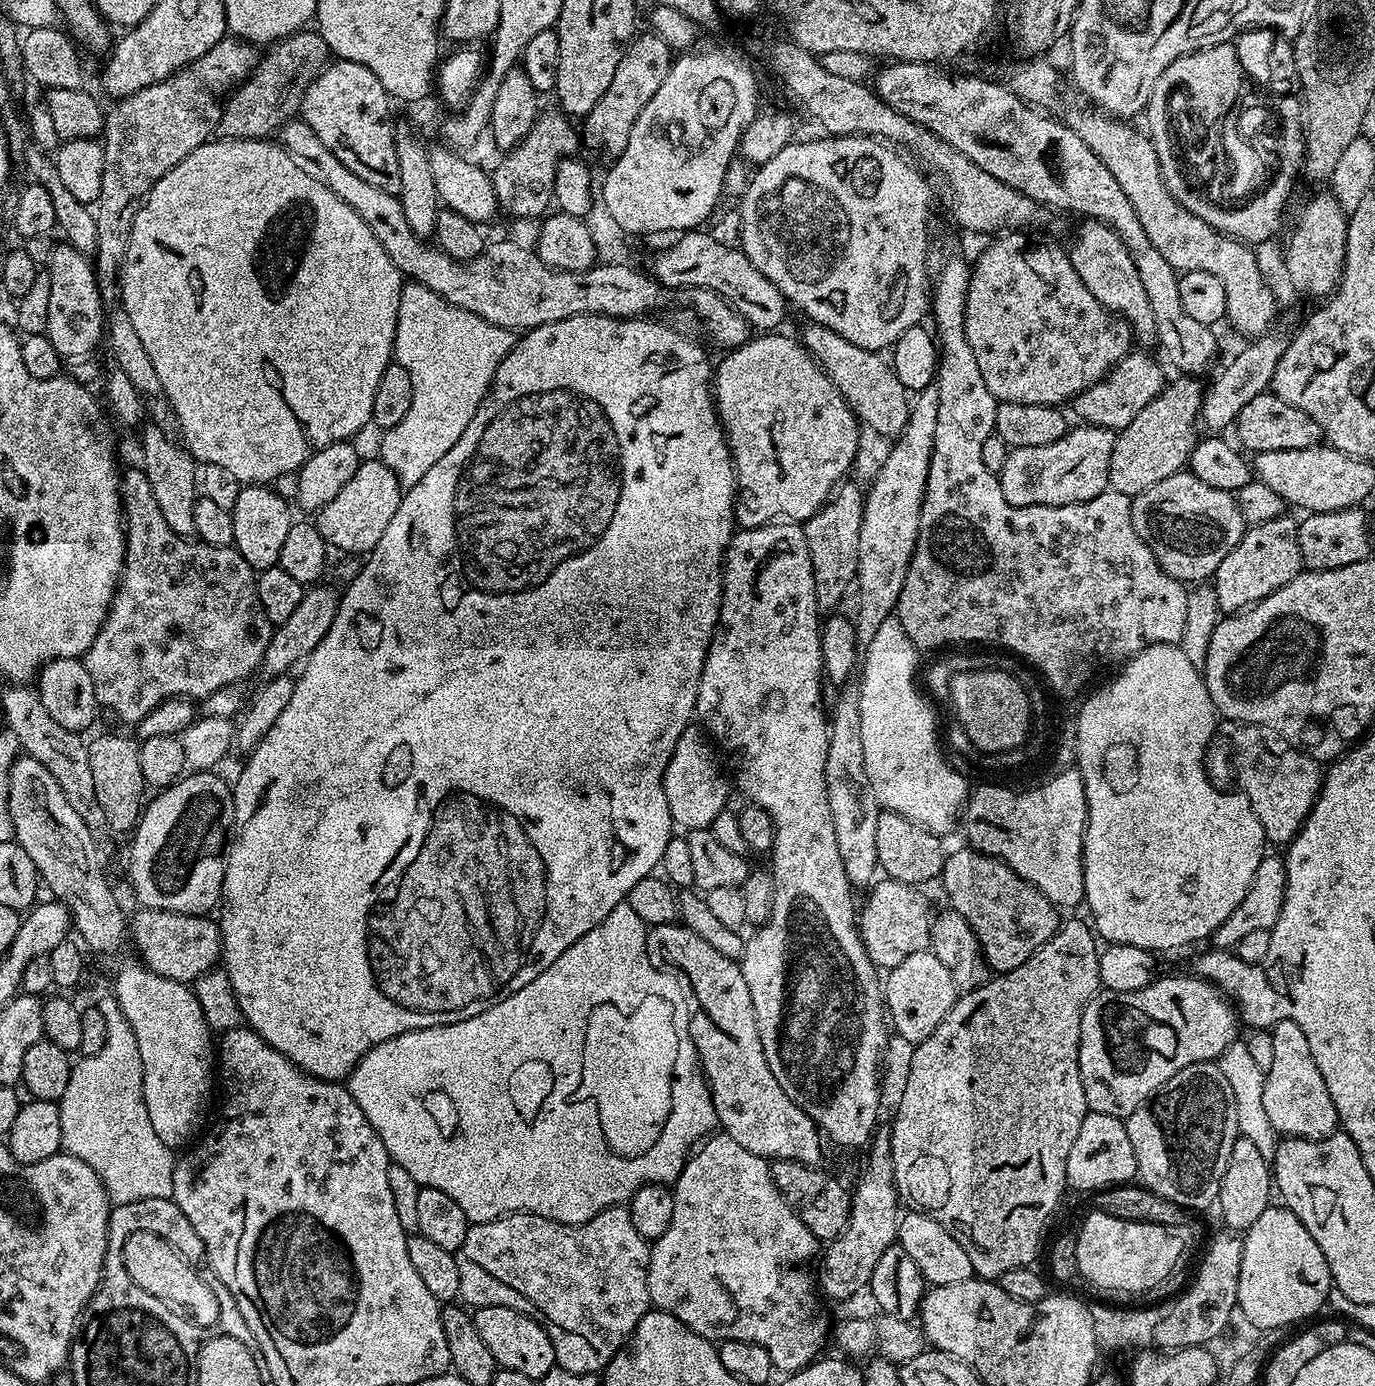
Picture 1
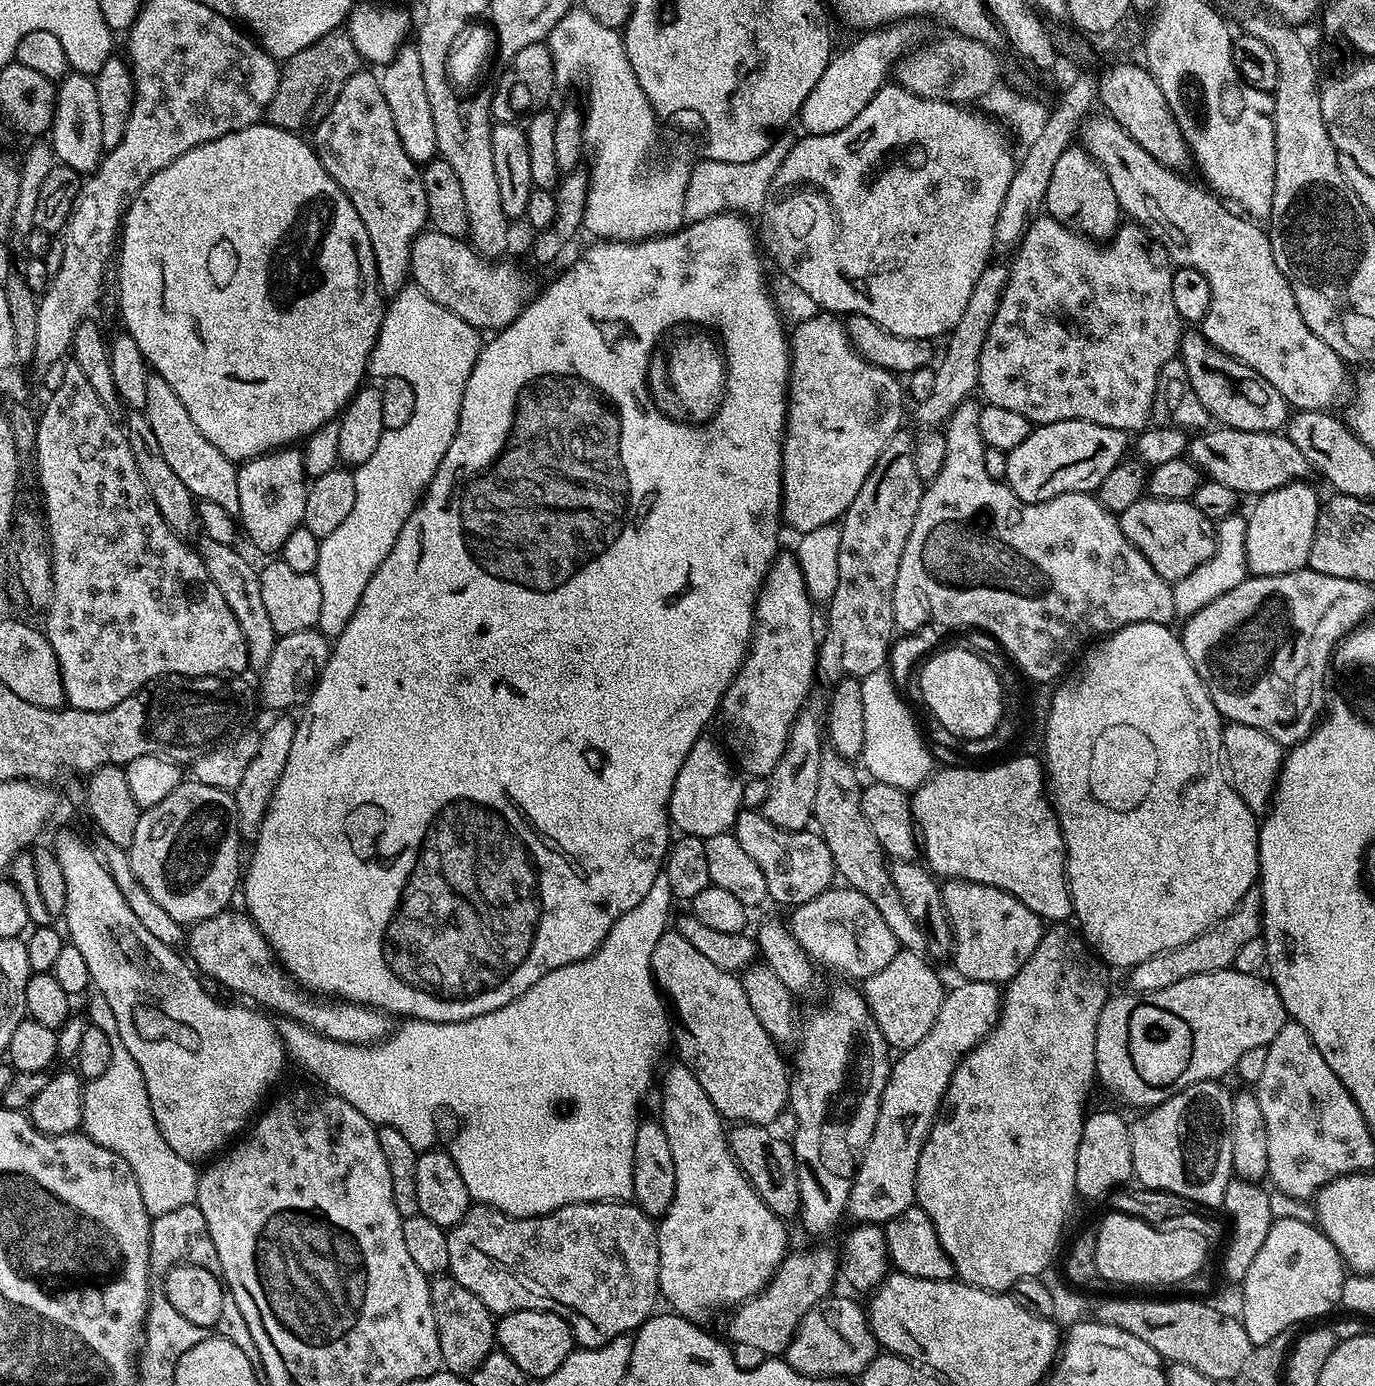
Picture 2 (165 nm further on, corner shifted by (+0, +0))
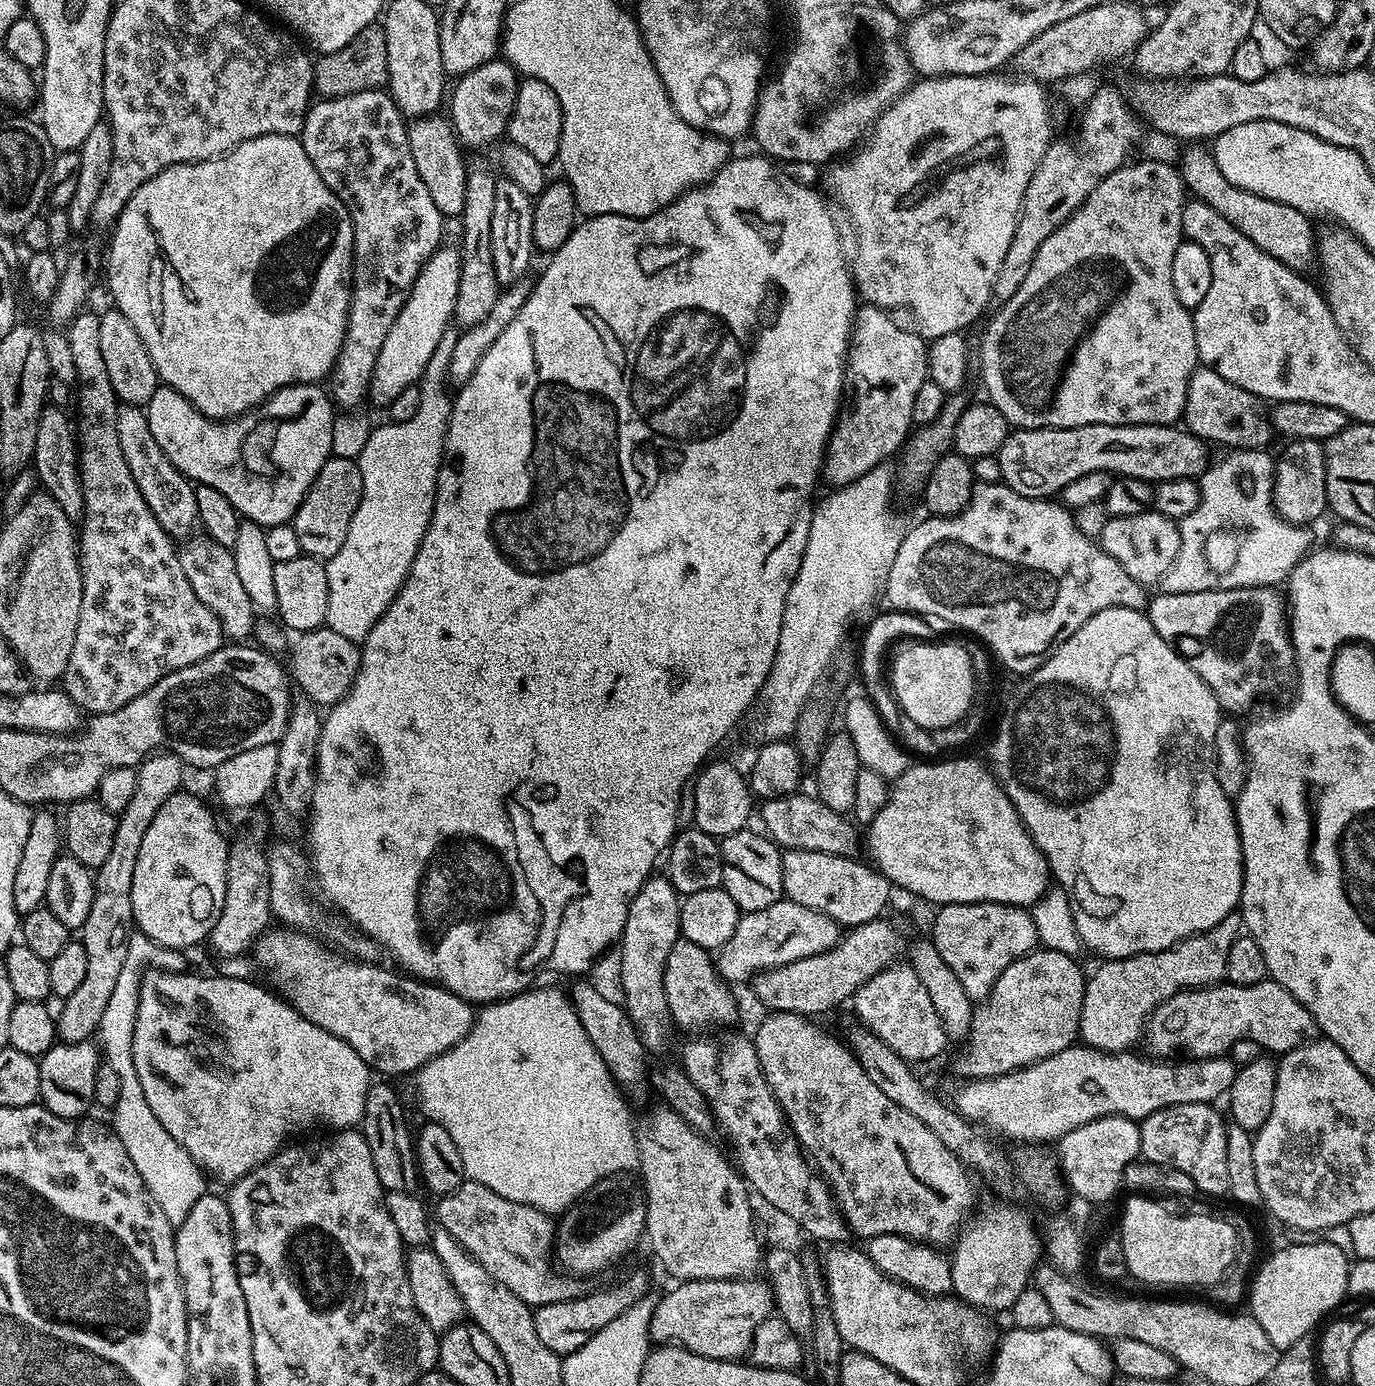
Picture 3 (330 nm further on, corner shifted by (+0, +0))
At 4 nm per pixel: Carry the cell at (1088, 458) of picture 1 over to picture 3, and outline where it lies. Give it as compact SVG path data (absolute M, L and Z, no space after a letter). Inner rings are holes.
M1123 424L1122 426L1078 426L1077 428L1026 428L1013 431L999 450L1002 481L1023 496L1052 498L1080 475L1091 471L1108 471L1117 477L1159 482L1191 480L1199 477L1210 463L1209 445L1192 432L1170 424Z

